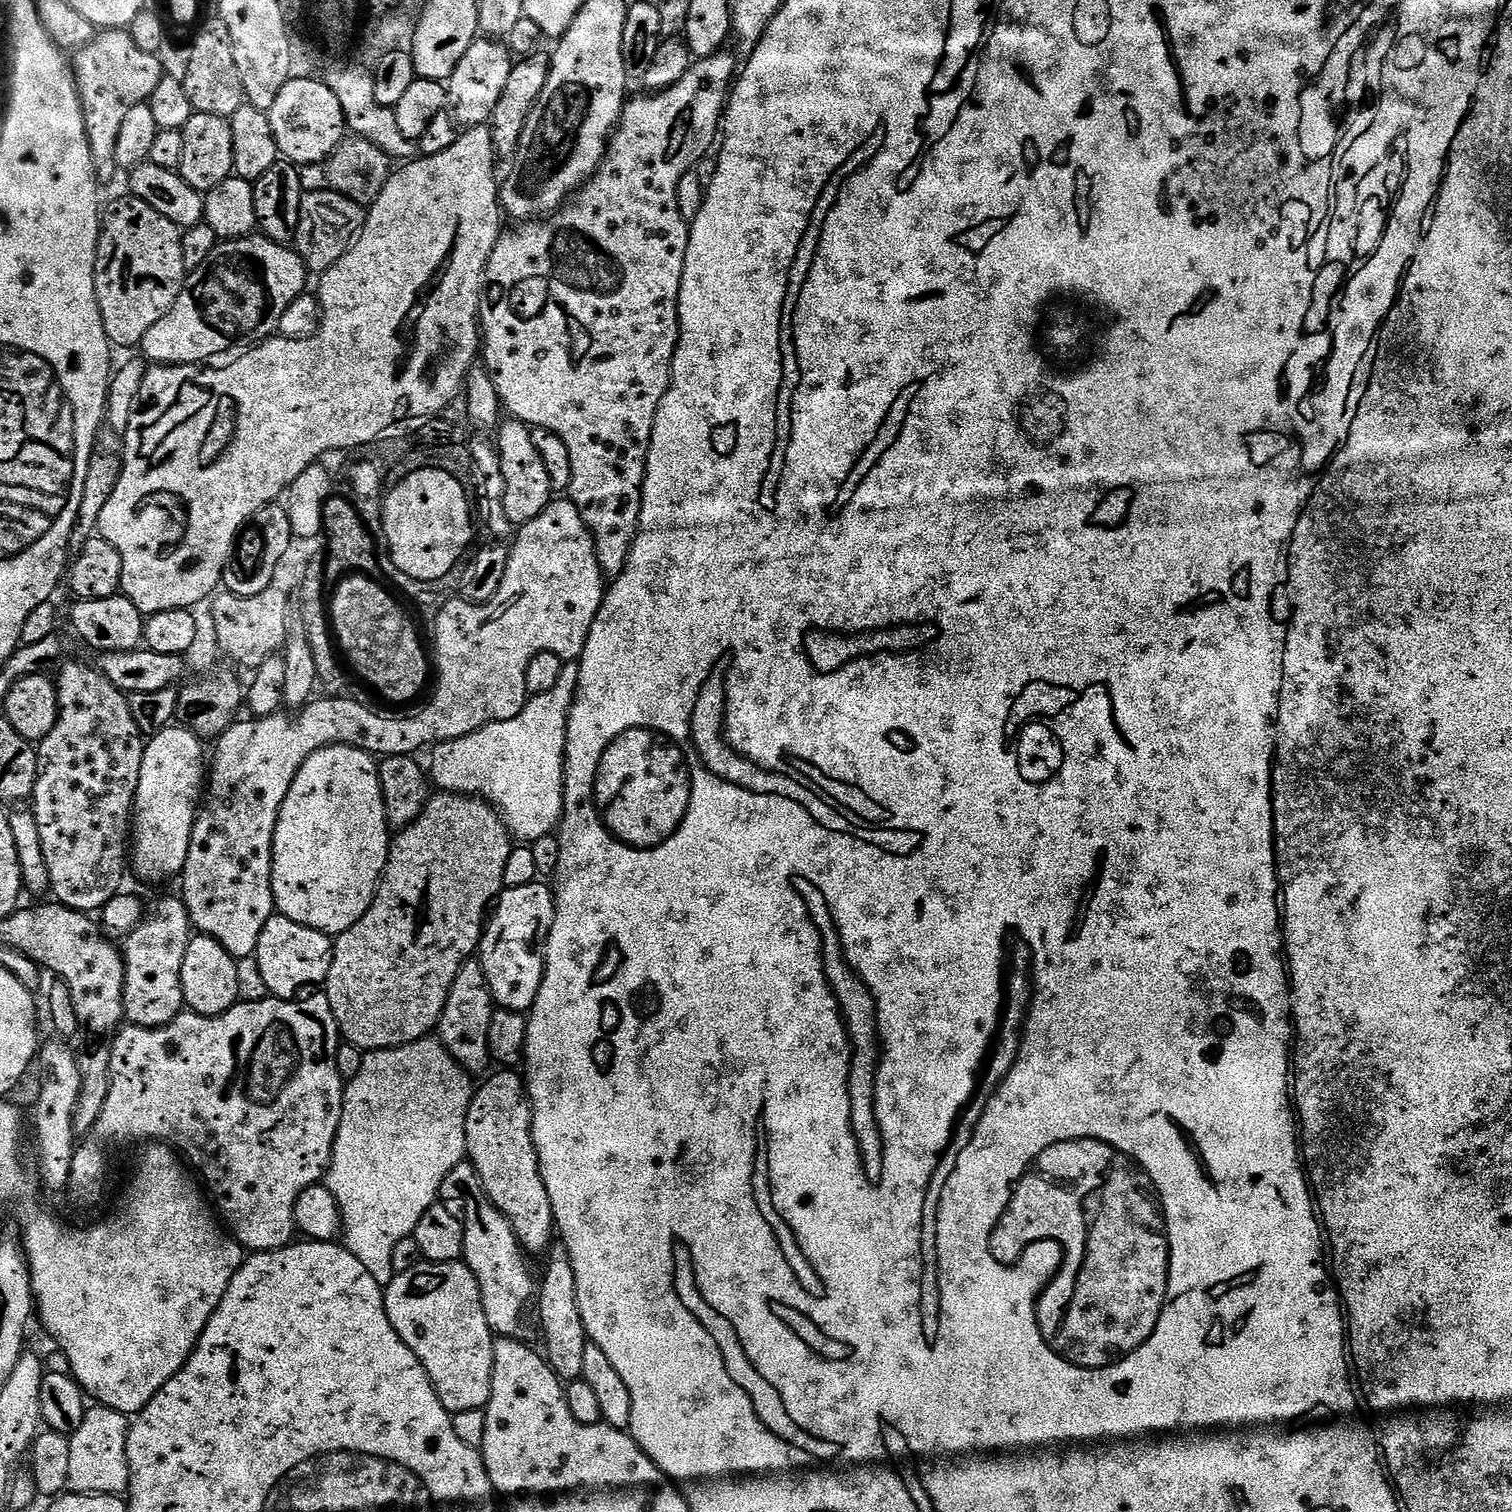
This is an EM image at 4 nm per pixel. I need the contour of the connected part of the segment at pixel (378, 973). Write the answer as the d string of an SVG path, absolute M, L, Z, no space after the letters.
M440 792L433 795L419 818L413 824L407 824L405 828L399 829L391 837L388 845L388 861L380 878L380 884L376 888L376 897L372 899L372 905L368 907L362 919L354 922L354 926L350 926L350 930L341 932L335 937L332 949L332 965L326 981L326 995L336 1025L340 1027L341 1037L347 1043L349 1040L354 1047L364 1048L363 1050L368 1052L376 1052L380 1048L397 1048L403 1044L413 1044L416 1040L425 1039L431 1033L428 1031L431 1028L433 1031L439 1025L440 1015L454 986L454 978L458 978L458 970L467 960L473 959L474 953L479 949L480 937L484 935L486 913L505 889L503 874L513 847L512 833L505 826L500 813L488 801L475 796L457 796L454 792Z

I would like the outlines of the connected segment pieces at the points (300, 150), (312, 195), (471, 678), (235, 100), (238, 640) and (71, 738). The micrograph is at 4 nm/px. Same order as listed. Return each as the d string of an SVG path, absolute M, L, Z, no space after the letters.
M320 79L293 80L282 86L272 109L267 111L270 130L274 130L274 142L281 157L290 164L303 166L322 162L346 138L346 125L334 91Z
M314 190L304 193L298 214L298 230L294 247L296 253L304 259L304 265L308 267L309 273L322 274L330 270L330 266L334 266L338 258L342 258L342 254L348 252L352 241L360 235L364 227L365 215L365 205L354 202L337 192Z
M553 499L552 503L546 506L546 510L542 510L542 514L538 514L538 518L534 518L530 522L519 525L518 531L515 533L511 543L512 542L513 544L510 544L508 548L505 577L492 599L484 603L472 603L469 600L463 599L461 604L454 604L449 600L443 608L435 613L436 660L434 656L434 668L435 671L436 668L440 671L440 681L436 684L436 693L433 694L432 701L429 702L428 708L422 709L421 712L414 713L413 716L388 717L383 716L380 712L375 712L372 708L367 708L367 703L365 703L364 700L347 700L346 698L338 698L337 696L328 696L327 698L323 698L324 700L320 700L321 698L313 698L309 700L303 708L299 709L295 715L289 714L284 710L279 710L271 716L247 718L248 720L244 720L245 718L237 719L235 724L230 725L229 728L218 737L215 741L216 753L214 753L213 756L211 753L210 756L210 771L206 776L206 791L203 793L202 803L199 805L196 814L196 825L194 826L192 837L190 838L190 854L186 854L186 866L182 873L182 881L184 880L182 899L184 905L188 907L188 919L191 920L193 929L195 929L199 935L214 938L236 961L246 958L247 956L256 955L258 938L262 938L262 926L266 926L268 919L276 912L276 903L274 902L274 894L272 893L272 843L274 842L274 830L278 822L278 814L282 810L282 802L286 802L286 794L290 794L290 786L294 782L298 770L306 762L306 758L310 758L310 754L314 754L318 750L328 747L329 744L345 744L351 748L366 750L377 758L420 754L416 752L422 751L424 747L427 749L429 746L435 746L442 742L457 740L466 734L474 734L482 726L493 724L494 722L506 722L510 718L522 714L524 705L527 704L530 699L528 691L526 690L526 666L530 666L530 658L534 658L534 655L540 652L554 653L559 656L560 660L565 662L574 662L579 659L588 641L590 626L593 625L594 618L597 617L599 610L599 608L592 608L592 604L602 606L606 591L606 577L600 570L600 563L596 557L596 547L592 541L592 532L586 526L582 514L577 510L571 499Z
M213 18L202 24L195 29L197 32L192 40L192 49L188 52L188 65L182 71L184 89L193 112L231 118L246 103L242 76L238 72L237 59L234 58L234 39L222 19Z
M273 587L262 590L262 594L257 596L236 596L227 590L217 591L211 601L221 653L240 664L246 663L249 656L253 669L258 669L268 658L277 655L288 642L288 600L289 593Z
M72 660L61 663L55 673L54 683L58 694L58 722L54 722L54 730L46 734L46 738L39 741L36 757L38 758L38 774L36 775L36 785L32 791L31 809L34 818L37 820L38 833L41 838L42 854L45 856L45 864L49 868L50 878L52 879L51 895L59 903L67 908L74 909L75 912L85 914L96 914L103 909L106 902L110 902L121 891L120 879L126 872L126 861L130 856L130 829L132 827L132 806L136 802L136 791L138 790L138 778L142 774L142 754L146 736L140 732L137 722L130 712L128 696L119 692L116 687L100 673L99 667L83 664L80 660Z

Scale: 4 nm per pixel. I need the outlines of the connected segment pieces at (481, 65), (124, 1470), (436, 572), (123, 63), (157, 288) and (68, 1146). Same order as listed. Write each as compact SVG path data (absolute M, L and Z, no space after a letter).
M477 38L470 50L462 54L462 62L454 66L454 74L446 81L450 111L457 125L465 129L479 128L491 121L494 106L498 106L498 98L502 98L502 90L510 79L513 63L507 43L496 38Z
M92 1406L82 1418L82 1426L70 1437L70 1470L67 1487L84 1496L119 1496L128 1491L130 1466L126 1454L126 1442L130 1427L129 1417L118 1410Z
M417 467L384 498L384 525L388 554L410 578L427 582L442 578L455 563L465 559L474 531L470 501L464 487L437 468Z
M123 28L97 31L89 44L74 52L72 74L76 77L76 89L82 102L86 138L90 142L97 180L107 182L118 175L115 158L118 129L129 110L134 110L134 106L139 104L147 104L154 90L158 90L158 82L162 82L166 74L160 59L157 54L146 54L146 50L134 42L131 31Z
M125 194L121 200L107 205L102 216L100 241L96 251L96 293L102 314L102 326L109 344L120 348L135 349L150 330L174 306L180 291L184 289L186 269L182 262L182 232L170 218L162 218L150 202L142 202L137 196Z
M60 1040L39 1049L36 1059L38 1070L38 1098L34 1108L38 1138L38 1168L45 1188L52 1194L68 1188L69 1174L76 1149L73 1130L73 1112L81 1093L81 1072L77 1068L76 1052Z

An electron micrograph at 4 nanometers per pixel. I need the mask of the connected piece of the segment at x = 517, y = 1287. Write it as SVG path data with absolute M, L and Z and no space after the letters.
M465 1159L450 1174L446 1174L446 1182L442 1182L440 1200L455 1210L460 1221L464 1223L464 1255L463 1263L478 1278L478 1290L482 1294L482 1310L486 1314L486 1322L493 1333L500 1338L512 1338L517 1335L520 1323L524 1320L524 1311L533 1303L537 1295L538 1284L532 1281L532 1268L528 1265L529 1257L520 1240L514 1234L510 1222L490 1202L482 1182L478 1178L478 1170L474 1170L471 1160Z

